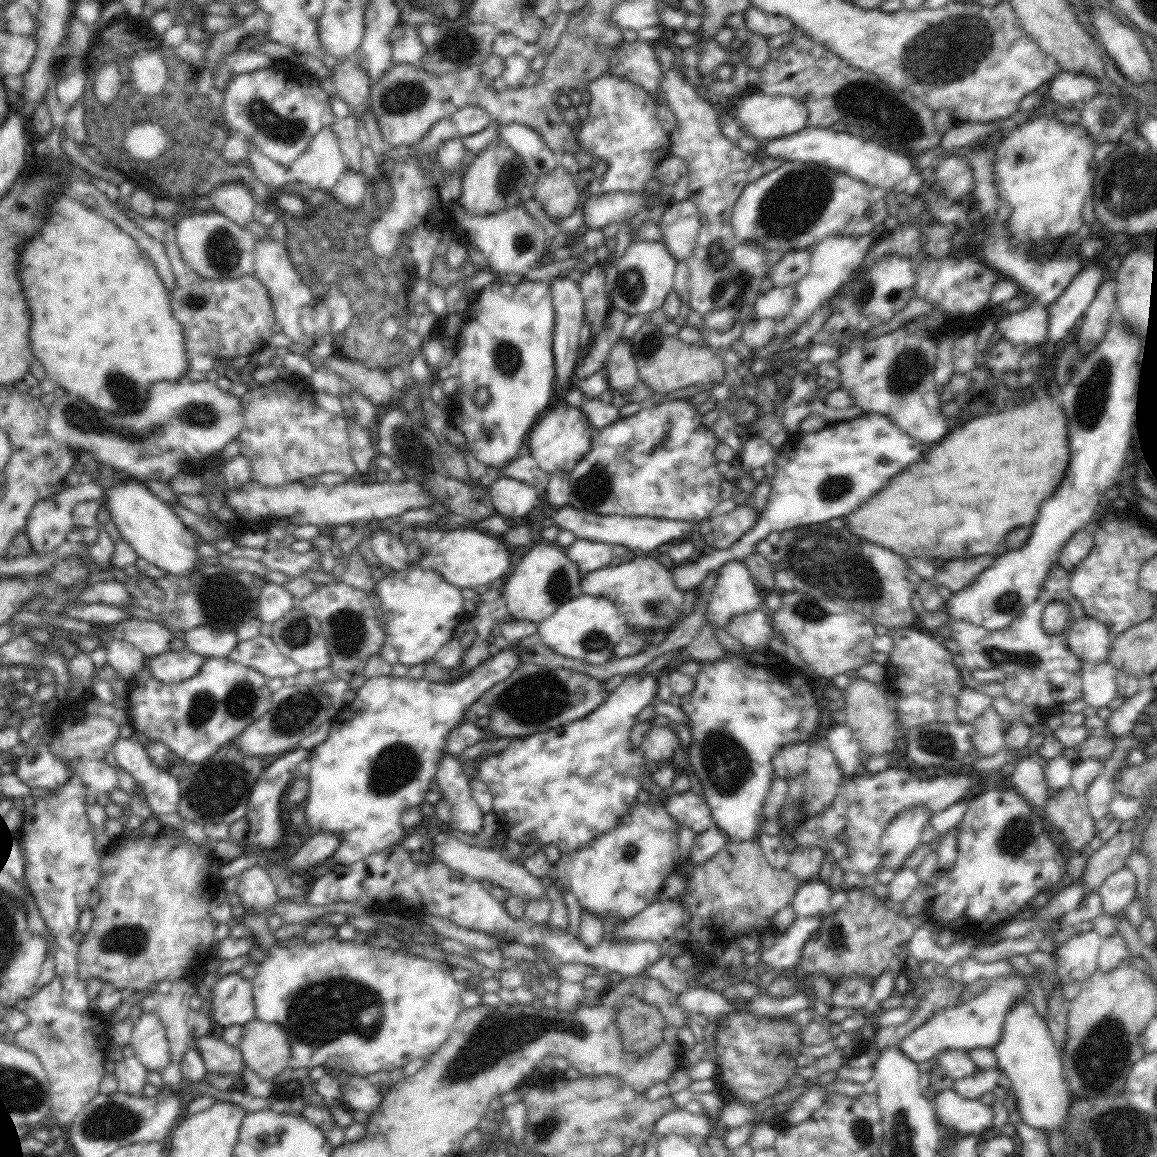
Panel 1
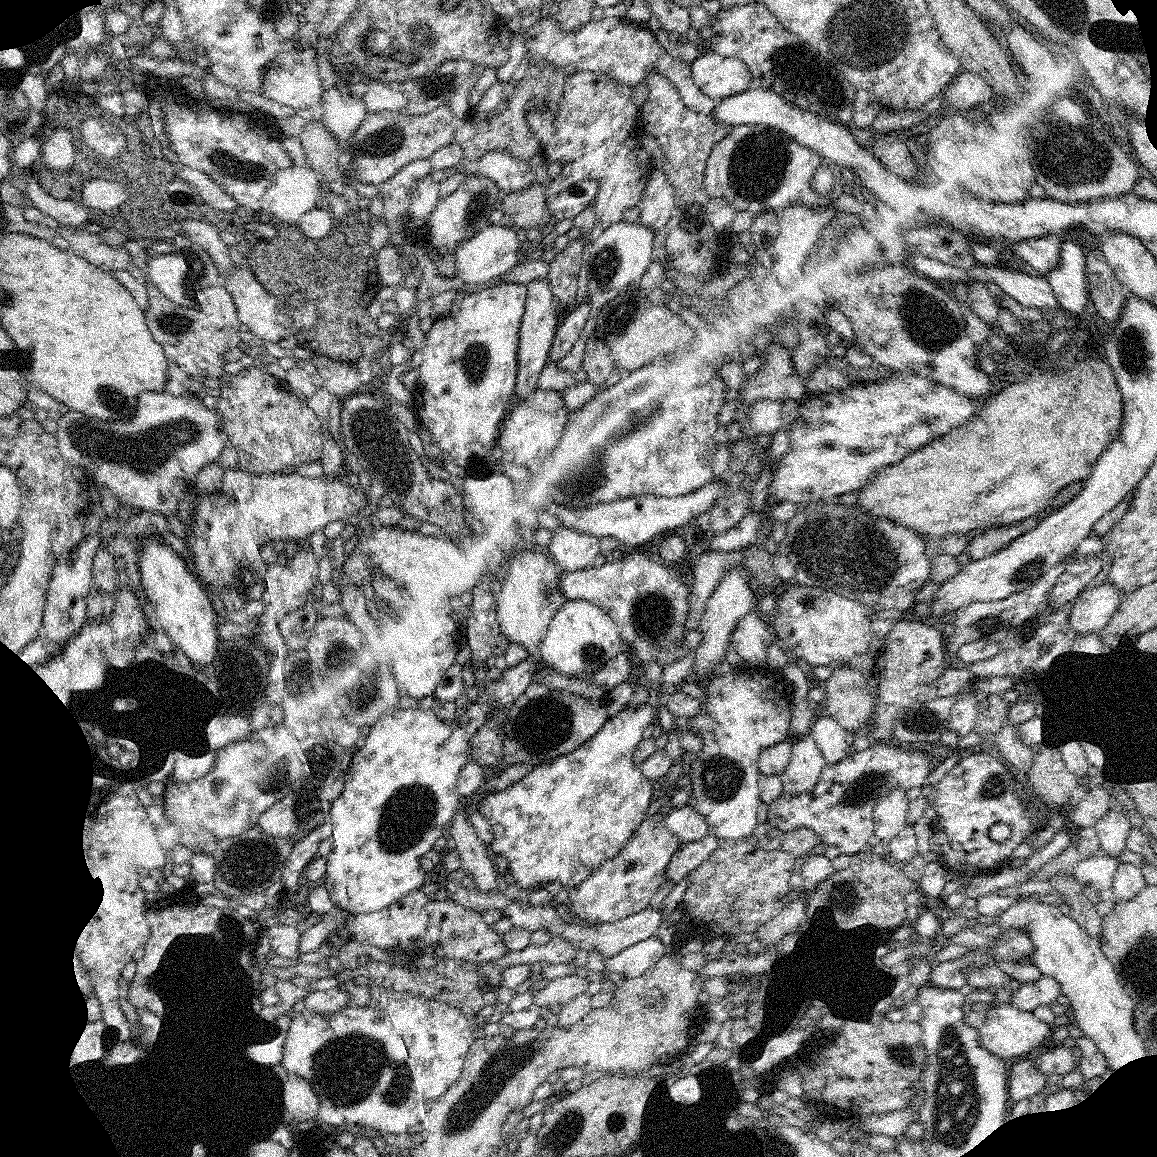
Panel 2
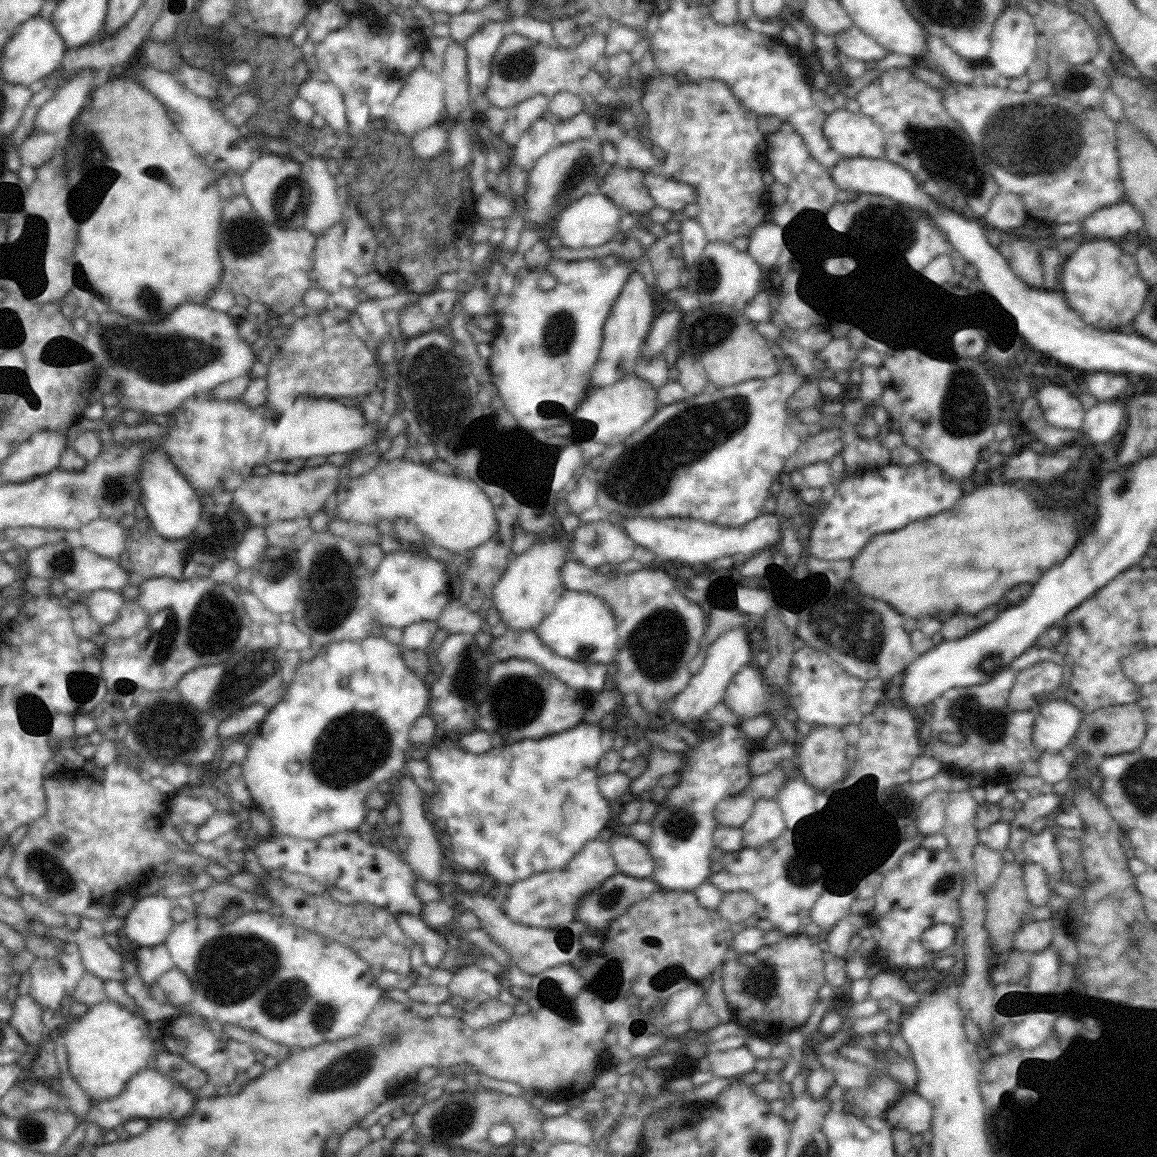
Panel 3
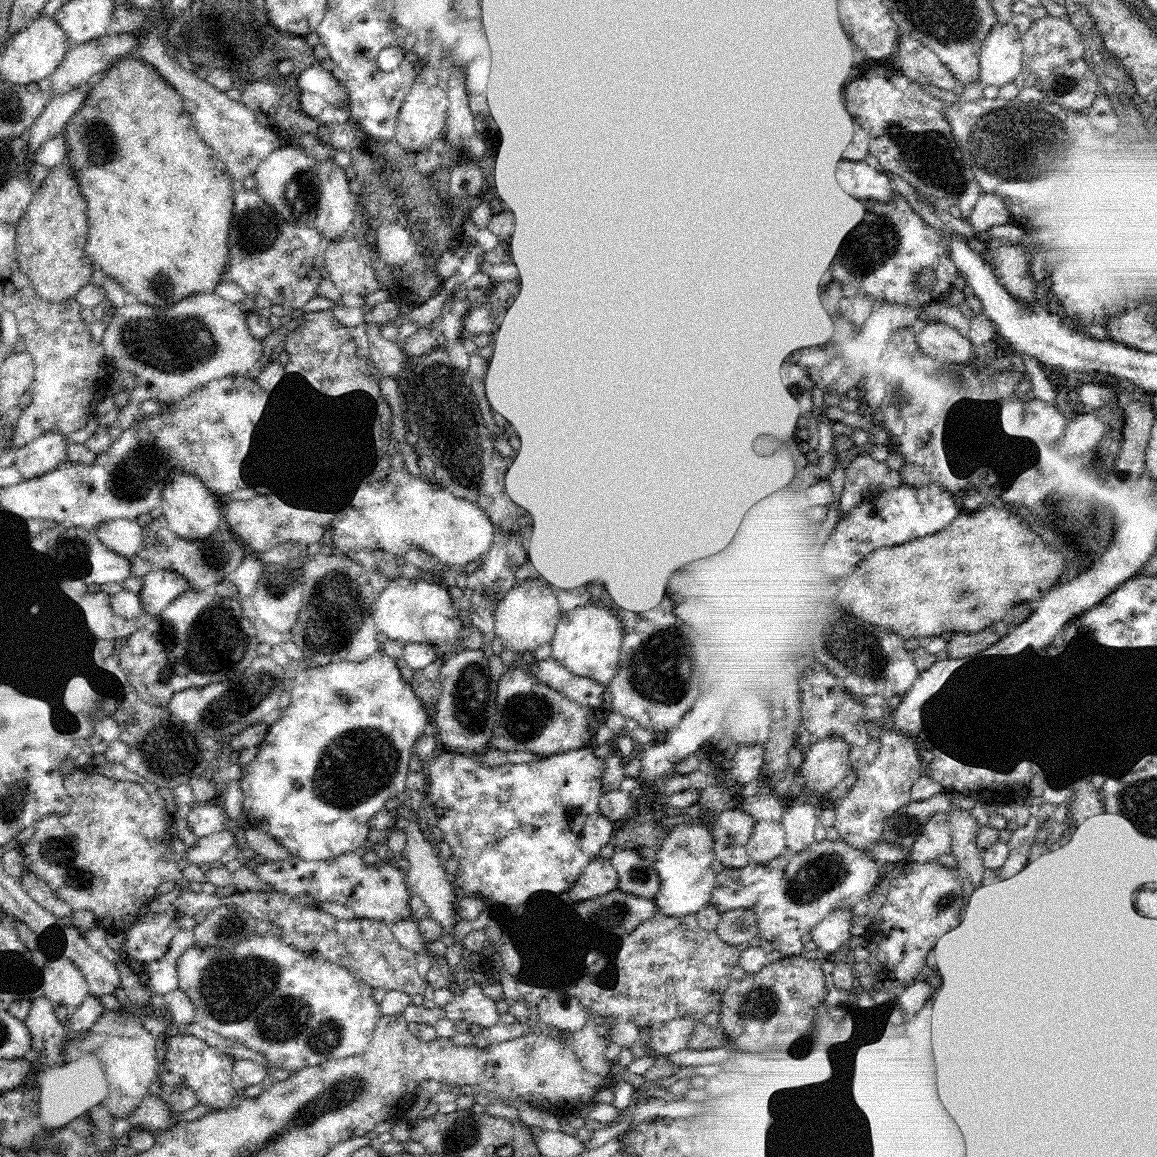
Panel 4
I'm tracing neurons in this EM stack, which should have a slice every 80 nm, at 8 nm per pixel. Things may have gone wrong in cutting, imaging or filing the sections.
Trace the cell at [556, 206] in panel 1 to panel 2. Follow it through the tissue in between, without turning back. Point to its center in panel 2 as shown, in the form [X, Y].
[525, 207]

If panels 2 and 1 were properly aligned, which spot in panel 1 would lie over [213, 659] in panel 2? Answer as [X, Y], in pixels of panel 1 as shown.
[196, 583]

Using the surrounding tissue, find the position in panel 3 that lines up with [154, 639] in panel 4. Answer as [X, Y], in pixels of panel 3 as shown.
[140, 646]

